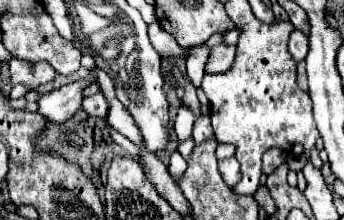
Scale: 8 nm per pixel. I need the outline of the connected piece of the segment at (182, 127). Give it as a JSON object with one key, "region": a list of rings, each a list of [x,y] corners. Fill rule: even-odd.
{"region":[[[181,104],[179,112],[177,112],[177,118],[175,118],[175,134],[177,134],[179,142],[191,136],[193,122],[195,122],[195,112],[191,108],[187,108],[185,104]]]}

